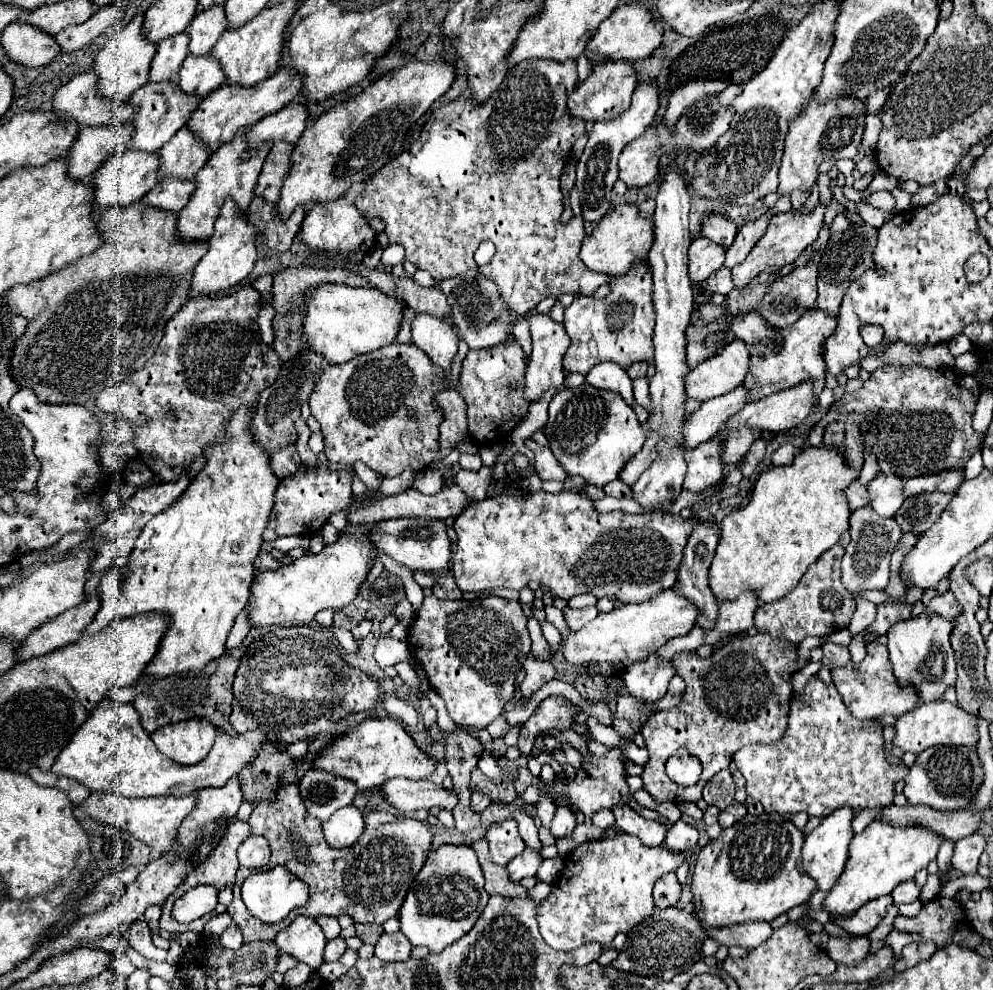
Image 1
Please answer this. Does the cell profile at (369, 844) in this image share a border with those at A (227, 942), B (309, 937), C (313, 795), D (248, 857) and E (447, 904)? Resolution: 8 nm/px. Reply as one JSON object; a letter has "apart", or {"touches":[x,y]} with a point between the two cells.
{"A":{"touches":[240,930]},"B":{"touches":[291,922]},"C":{"touches":[306,805]},"D":{"touches":[242,842]},"E":{"touches":[414,881]}}

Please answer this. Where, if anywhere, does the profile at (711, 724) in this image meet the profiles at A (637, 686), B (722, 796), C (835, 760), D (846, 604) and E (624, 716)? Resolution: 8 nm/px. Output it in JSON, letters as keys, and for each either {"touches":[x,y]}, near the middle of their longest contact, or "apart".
{"A":{"touches":[674,667]},"B":{"touches":[710,779]},"C":{"touches":[773,742]},"D":{"touches":[778,637]},"E":{"touches":[660,711]}}

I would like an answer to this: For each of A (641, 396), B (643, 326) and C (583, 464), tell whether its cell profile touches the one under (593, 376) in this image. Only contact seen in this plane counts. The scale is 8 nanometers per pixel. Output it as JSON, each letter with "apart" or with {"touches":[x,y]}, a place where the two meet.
{"A":{"touches":[633,392]},"B":{"touches":[607,360]},"C":{"touches":[610,390]}}

